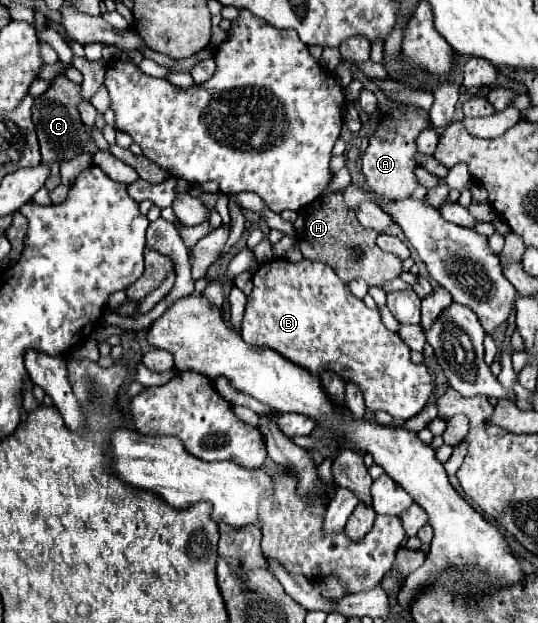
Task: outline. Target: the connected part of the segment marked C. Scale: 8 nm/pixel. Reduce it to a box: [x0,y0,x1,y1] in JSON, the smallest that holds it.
[32,75,92,189]

